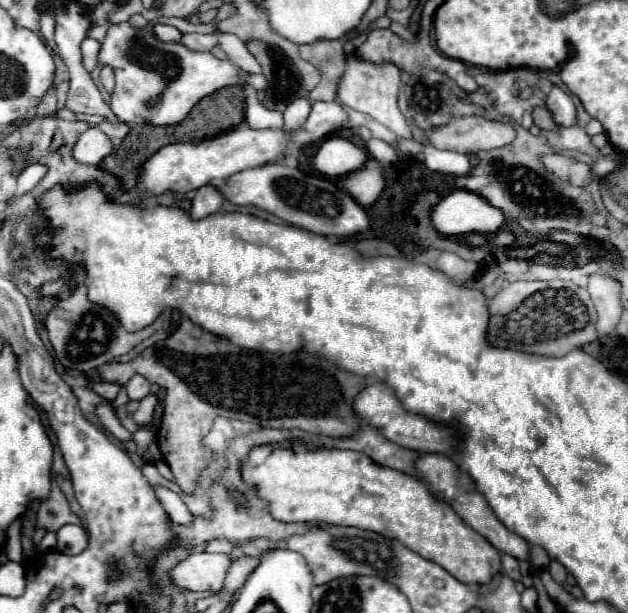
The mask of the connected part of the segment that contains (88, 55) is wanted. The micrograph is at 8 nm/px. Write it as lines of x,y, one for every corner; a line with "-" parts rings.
86,38
86,40
82,42
84,68
86,68
88,72
92,72
92,70
98,66
98,62
96,62
96,54
98,54
98,50
100,50
100,42
96,42
96,40
92,40
92,38

